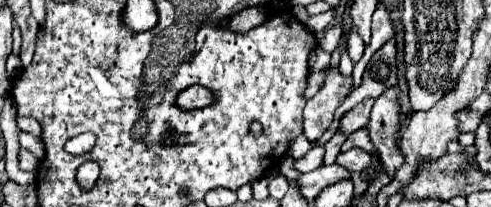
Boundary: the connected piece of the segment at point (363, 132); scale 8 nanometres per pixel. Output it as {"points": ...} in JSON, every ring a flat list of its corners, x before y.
{"points":[[358,129,358,131,354,131,354,133,348,135,346,143,342,145,342,151,348,151,348,149,352,149,352,147,366,149,368,153,374,153,374,151,376,151,374,145,370,143,370,133,368,133,368,129]]}

